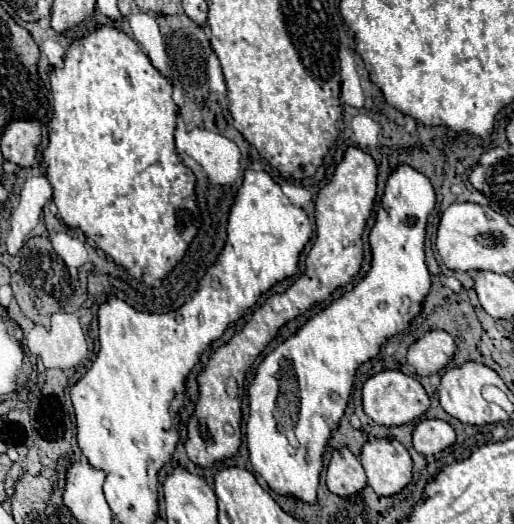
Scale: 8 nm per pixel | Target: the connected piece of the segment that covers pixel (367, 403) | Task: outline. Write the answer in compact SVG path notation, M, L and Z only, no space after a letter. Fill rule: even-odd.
M382 371L364 383L362 403L364 403L364 413L374 423L384 427L398 427L420 419L430 407L430 397L416 379L404 375L402 371Z

